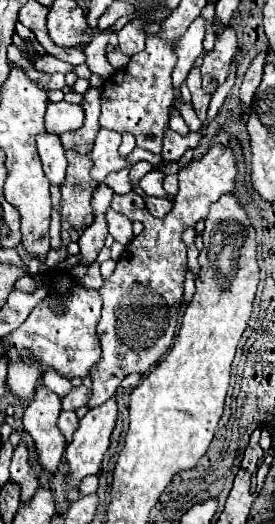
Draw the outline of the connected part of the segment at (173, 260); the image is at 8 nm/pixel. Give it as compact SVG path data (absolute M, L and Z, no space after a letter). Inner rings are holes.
M215 143L207 155L200 160L191 160L177 173L179 193L173 209L167 217L153 217L134 191L125 195L115 195L111 199L111 207L125 215L131 221L141 221L145 225L143 233L135 237L123 251L117 261L117 269L103 283L99 295L103 297L103 311L97 323L97 337L101 343L101 359L89 371L93 381L91 397L87 407L99 407L107 399L113 397L121 381L129 373L145 373L149 367L157 365L157 361L169 351L177 315L183 299L183 279L185 279L185 243L181 241L181 233L205 219L209 213L209 205L215 203L223 193L235 191L237 165L235 155L229 147Z

